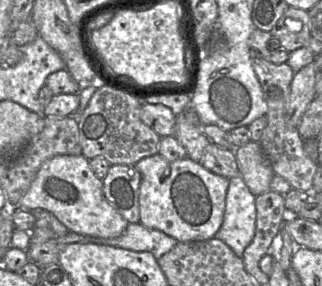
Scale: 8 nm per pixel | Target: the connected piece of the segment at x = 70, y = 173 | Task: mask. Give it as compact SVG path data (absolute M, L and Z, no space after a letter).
M82 154L78 156L58 155L47 160L40 167L29 189L23 195L17 207L42 209L53 214L69 232L97 238L115 238L128 226L123 216L106 200L103 193L103 182L99 179Z

